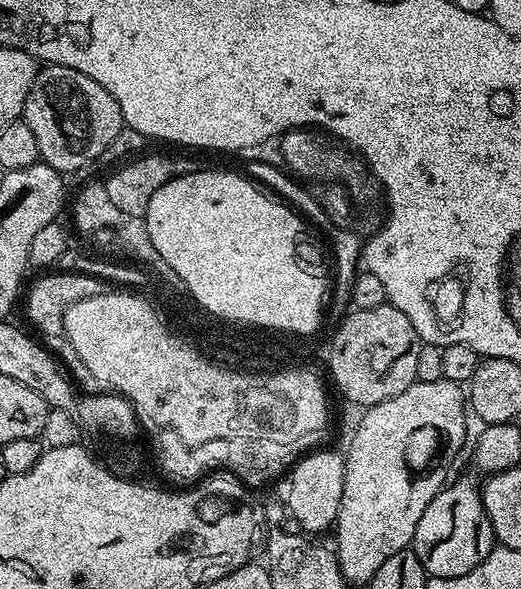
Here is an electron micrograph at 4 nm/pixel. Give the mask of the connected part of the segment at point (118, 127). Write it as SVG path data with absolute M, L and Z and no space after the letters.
M60 64L40 67L33 86L29 86L21 119L37 138L42 163L60 174L75 172L97 159L125 128L121 106L105 86Z

